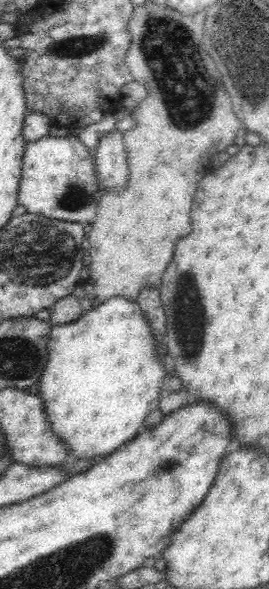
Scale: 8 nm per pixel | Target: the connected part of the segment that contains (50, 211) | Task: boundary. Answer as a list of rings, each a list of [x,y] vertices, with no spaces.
[[[49,133],[26,145],[22,157],[18,205],[22,205],[28,213],[63,221],[91,223],[97,214],[96,208],[102,195],[94,154],[78,136],[57,137]]]

